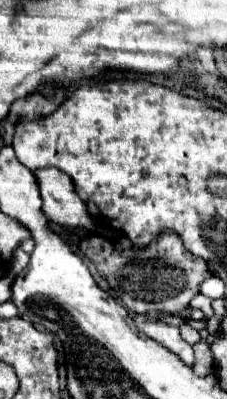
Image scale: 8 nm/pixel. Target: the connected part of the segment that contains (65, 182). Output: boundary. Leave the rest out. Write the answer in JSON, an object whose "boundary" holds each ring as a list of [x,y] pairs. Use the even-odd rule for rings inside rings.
{"boundary":[[[52,166],[44,170],[34,170],[34,176],[42,194],[42,210],[52,223],[62,226],[84,226],[94,232],[94,224],[86,212],[84,202],[76,194],[72,186],[72,178],[62,170],[52,170]]]}

